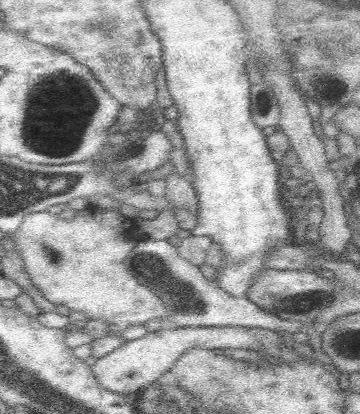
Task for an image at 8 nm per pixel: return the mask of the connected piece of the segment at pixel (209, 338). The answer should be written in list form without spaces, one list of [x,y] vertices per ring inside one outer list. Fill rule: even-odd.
[[[163,326],[155,332],[146,332],[143,337],[124,341],[118,349],[103,355],[91,365],[93,374],[102,388],[128,395],[136,391],[145,391],[157,384],[161,375],[168,372],[178,361],[182,353],[190,349],[200,348],[209,350],[250,349],[260,347],[249,329],[244,327],[172,327]]]

